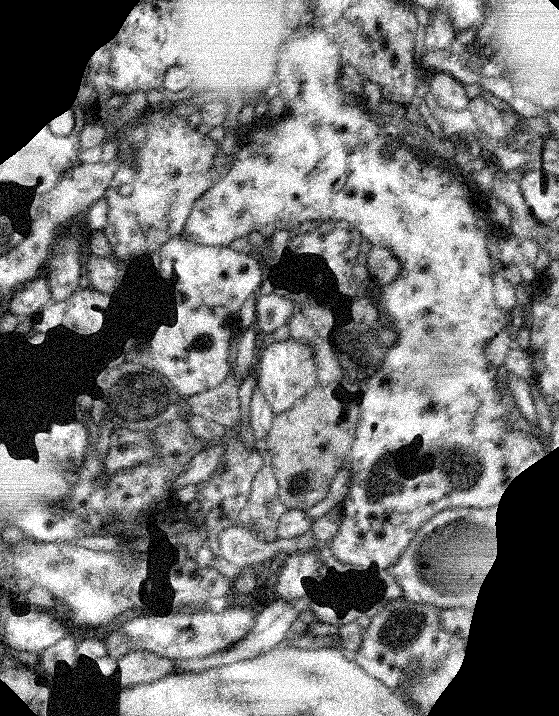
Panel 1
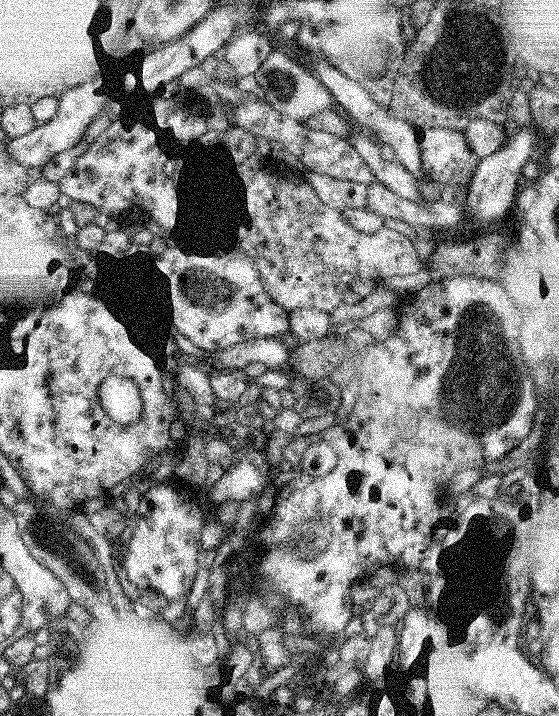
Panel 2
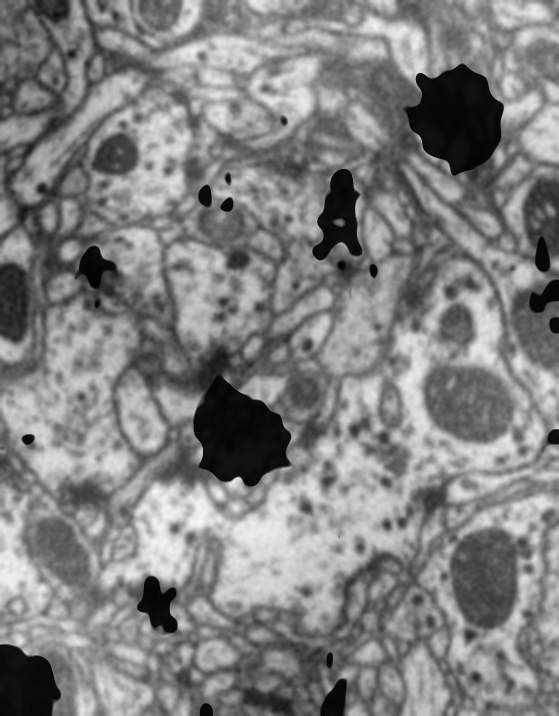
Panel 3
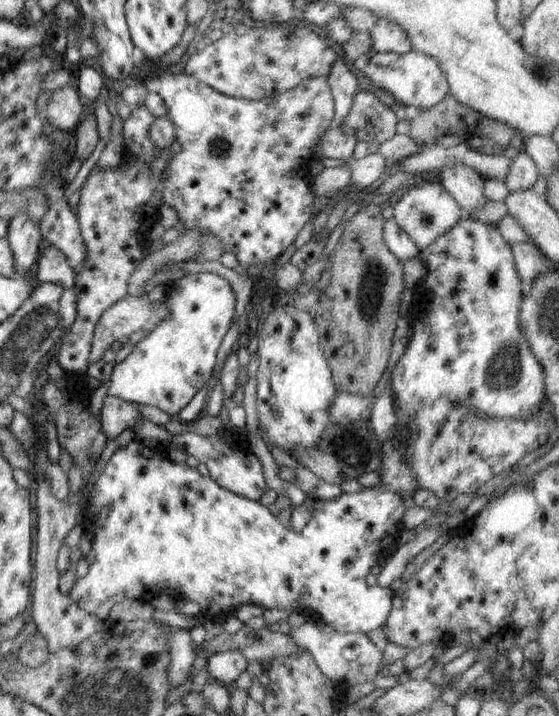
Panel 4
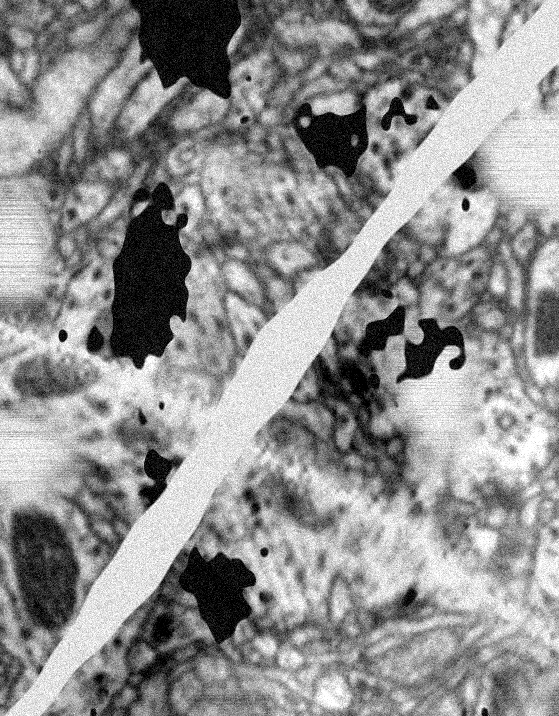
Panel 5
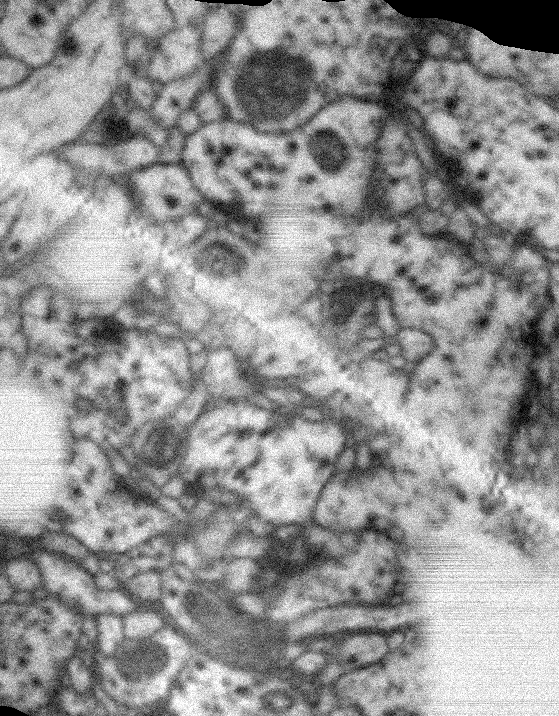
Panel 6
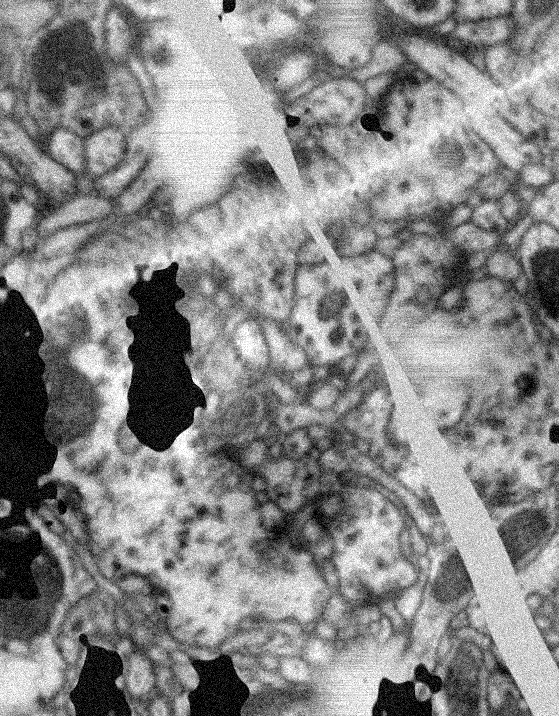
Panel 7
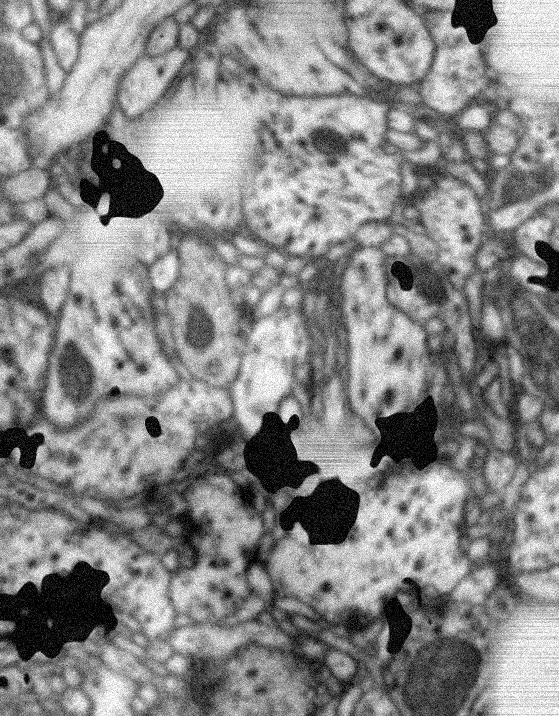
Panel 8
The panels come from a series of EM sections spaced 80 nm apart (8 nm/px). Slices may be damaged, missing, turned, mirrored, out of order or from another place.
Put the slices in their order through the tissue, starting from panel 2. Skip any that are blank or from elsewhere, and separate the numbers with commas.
2, 7, 3, 5, 1, 6, 4, 8

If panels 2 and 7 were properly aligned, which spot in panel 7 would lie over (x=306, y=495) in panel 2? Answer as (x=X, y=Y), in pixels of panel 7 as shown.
(x=236, y=512)

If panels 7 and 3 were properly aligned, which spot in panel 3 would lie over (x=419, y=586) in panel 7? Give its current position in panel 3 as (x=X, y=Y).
(x=111, y=579)

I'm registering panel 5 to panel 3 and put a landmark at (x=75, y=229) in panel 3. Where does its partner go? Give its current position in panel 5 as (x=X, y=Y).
(x=496, y=250)

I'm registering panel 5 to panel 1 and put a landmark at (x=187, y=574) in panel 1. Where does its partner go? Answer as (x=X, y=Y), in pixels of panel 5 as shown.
(x=216, y=109)

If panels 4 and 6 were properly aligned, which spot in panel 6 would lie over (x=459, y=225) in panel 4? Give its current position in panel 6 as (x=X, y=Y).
(x=186, y=168)

